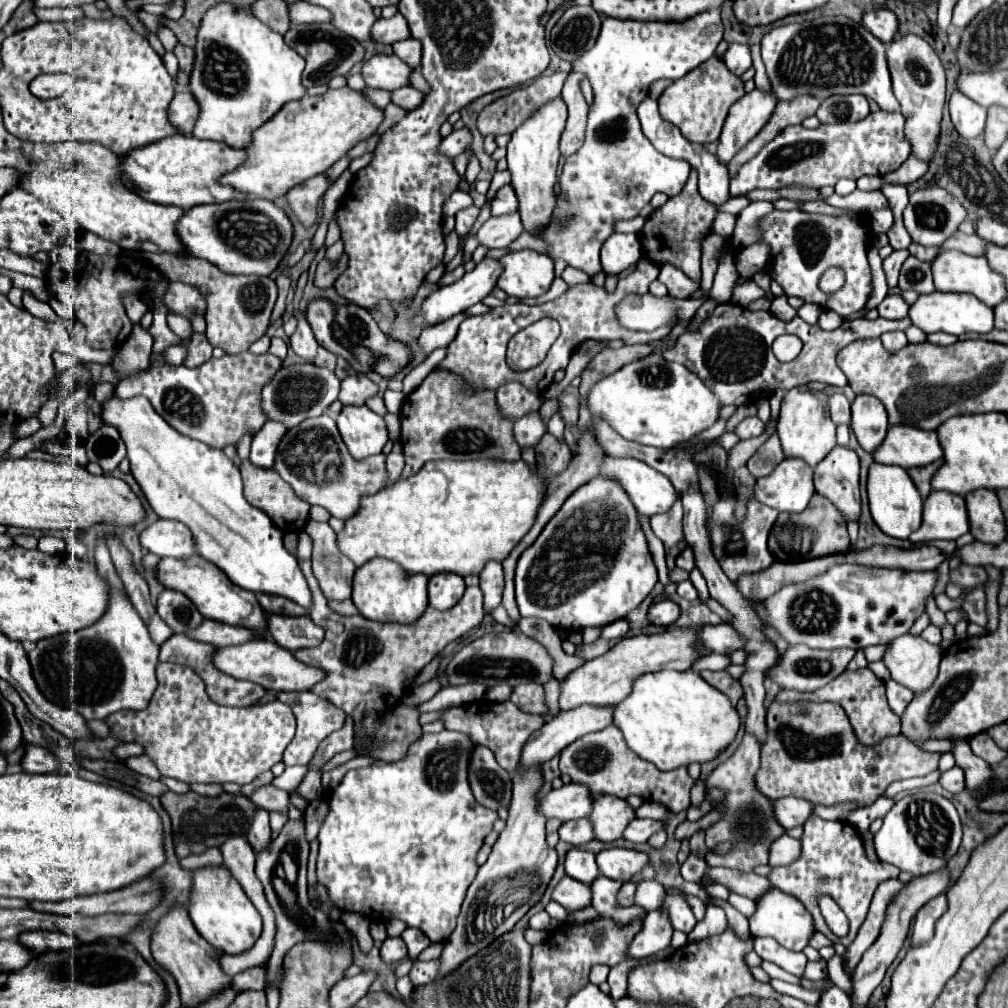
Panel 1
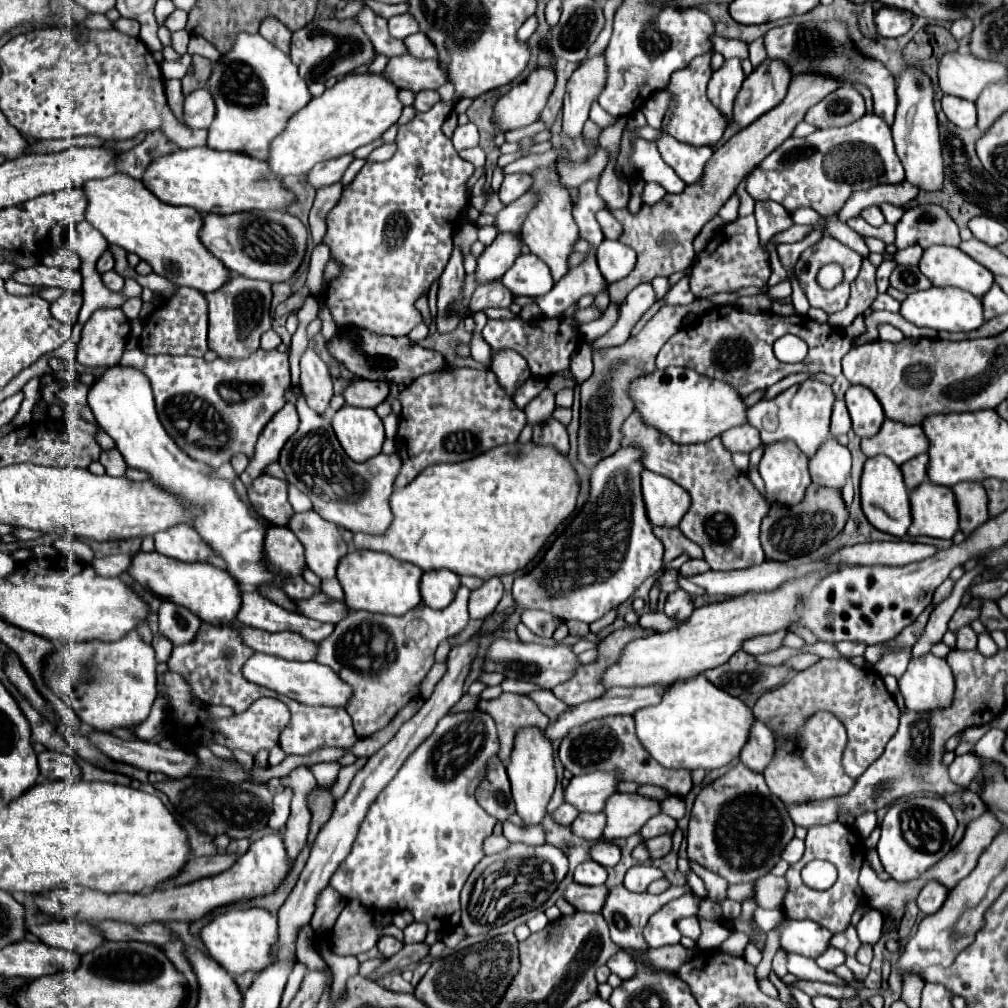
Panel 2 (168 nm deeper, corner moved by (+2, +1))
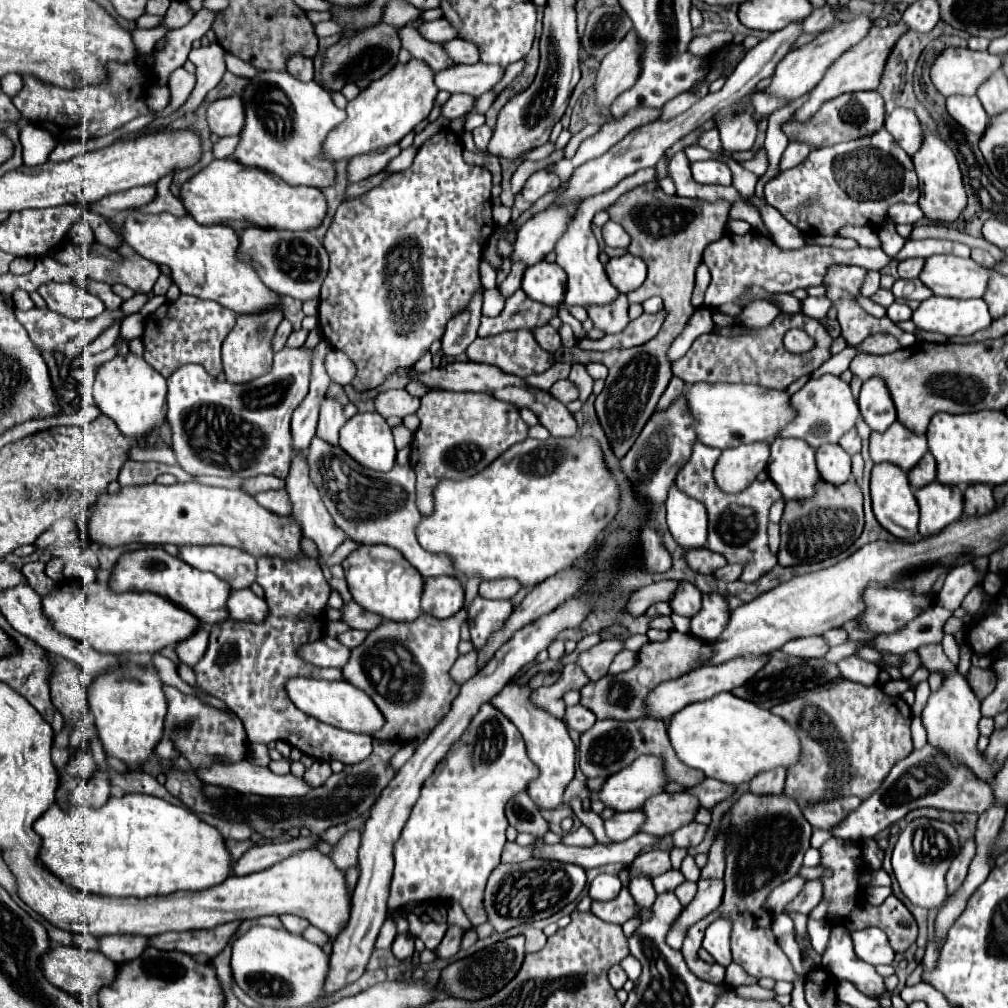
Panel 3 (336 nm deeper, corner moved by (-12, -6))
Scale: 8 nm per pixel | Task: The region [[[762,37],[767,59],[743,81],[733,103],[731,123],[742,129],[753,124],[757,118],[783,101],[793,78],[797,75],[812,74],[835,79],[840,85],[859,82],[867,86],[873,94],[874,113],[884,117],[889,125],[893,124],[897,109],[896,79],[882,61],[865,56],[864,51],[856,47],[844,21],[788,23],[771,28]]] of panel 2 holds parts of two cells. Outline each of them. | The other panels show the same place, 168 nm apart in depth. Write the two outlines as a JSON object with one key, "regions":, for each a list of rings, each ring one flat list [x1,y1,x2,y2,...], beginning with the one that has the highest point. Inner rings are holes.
{"regions":[[[844,21,788,23,771,28,762,37,765,41,767,58,785,63,793,78,806,74,822,75,837,80,840,85,853,85,859,82,867,86,873,94,874,113,884,117,889,125,893,124,897,109,896,79,882,61,865,56,864,51,856,47]],[[767,58,749,74,734,100,731,123,746,128,780,104,793,79,785,63]]]}

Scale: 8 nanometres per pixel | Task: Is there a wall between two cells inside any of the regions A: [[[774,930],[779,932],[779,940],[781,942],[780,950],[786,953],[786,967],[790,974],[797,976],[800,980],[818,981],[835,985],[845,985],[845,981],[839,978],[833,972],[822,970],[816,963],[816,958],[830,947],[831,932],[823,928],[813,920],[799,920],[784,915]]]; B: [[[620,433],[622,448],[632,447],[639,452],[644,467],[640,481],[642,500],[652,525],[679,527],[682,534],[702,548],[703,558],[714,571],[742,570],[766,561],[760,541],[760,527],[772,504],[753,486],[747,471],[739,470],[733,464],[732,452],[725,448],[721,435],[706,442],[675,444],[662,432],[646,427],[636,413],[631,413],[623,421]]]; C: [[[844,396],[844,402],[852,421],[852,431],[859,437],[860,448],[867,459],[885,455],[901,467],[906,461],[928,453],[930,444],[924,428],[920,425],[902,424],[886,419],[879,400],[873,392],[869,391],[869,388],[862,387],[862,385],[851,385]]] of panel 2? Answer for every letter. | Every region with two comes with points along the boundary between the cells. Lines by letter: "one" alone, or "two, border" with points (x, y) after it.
A: two, border (785, 952), (793, 951), (815, 959)
B: two, border (644, 469), (669, 477), (688, 494), (689, 507), (683, 514), (679, 526)
C: two, border (886, 419), (874, 436), (860, 439)

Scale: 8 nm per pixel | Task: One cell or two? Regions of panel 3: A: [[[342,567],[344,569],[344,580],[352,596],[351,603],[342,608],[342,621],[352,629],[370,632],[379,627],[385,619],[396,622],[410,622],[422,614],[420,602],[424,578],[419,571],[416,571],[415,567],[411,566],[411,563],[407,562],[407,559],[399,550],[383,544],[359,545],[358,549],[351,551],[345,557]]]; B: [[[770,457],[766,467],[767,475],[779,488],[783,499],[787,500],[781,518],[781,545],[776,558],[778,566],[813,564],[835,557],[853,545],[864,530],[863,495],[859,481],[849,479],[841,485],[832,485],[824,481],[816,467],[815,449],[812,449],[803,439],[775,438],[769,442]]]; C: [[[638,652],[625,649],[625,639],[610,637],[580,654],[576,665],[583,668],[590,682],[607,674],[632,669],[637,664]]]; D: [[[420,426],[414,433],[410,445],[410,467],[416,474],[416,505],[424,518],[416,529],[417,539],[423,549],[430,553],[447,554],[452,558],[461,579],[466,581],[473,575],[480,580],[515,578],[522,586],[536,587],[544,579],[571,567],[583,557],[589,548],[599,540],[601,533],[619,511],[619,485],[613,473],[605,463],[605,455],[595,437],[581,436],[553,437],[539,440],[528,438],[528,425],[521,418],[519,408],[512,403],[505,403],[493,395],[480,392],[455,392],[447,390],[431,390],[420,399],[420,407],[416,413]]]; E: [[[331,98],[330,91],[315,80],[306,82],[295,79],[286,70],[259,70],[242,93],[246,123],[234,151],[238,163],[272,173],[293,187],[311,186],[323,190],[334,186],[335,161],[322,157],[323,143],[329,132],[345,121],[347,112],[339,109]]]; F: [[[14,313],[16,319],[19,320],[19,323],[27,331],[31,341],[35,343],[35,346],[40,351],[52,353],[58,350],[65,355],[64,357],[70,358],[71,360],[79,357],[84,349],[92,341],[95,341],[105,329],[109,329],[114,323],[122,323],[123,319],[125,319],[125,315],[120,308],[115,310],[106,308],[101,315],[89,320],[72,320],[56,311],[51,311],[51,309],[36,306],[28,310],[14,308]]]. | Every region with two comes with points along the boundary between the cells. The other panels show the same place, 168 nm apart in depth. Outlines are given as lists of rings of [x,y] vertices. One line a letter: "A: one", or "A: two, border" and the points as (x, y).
A: two, border (352, 600), (368, 610), (380, 614), (384, 619)
B: two, border (821, 480), (814, 487), (814, 492), (811, 496), (802, 499), (789, 499), (787, 501)
C: two, border (624, 649), (610, 663), (607, 670), (608, 673)
D: two, border (527, 438), (512, 444), (470, 477), (443, 479), (433, 489), (432, 512), (424, 517)
E: one
F: one

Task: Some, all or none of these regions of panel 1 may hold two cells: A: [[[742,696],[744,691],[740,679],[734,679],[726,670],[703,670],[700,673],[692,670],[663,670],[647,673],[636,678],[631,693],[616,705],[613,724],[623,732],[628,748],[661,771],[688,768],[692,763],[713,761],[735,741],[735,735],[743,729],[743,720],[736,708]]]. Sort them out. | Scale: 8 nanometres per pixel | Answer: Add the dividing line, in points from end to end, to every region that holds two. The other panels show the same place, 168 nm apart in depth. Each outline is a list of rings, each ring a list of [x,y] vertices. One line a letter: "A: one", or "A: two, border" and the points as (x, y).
A: two, border (700, 673), (705, 680), (722, 692), (735, 706)

